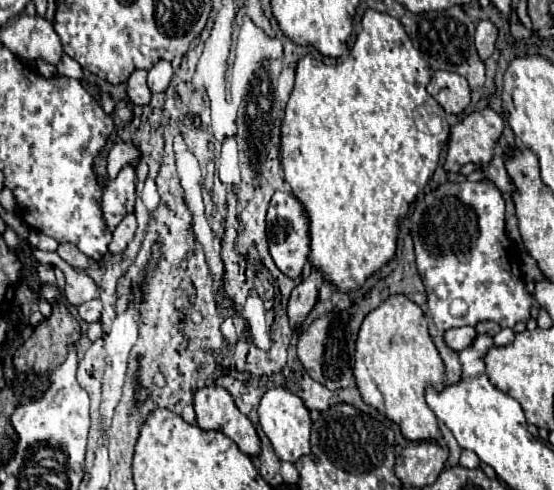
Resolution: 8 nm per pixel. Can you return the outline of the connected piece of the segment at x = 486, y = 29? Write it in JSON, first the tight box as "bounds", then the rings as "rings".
{"bounds":[475,20,499,60],"rings":[[[479,20],[477,32],[475,32],[475,46],[477,46],[481,60],[487,60],[495,52],[497,34],[499,34],[499,30],[491,20]]]}

